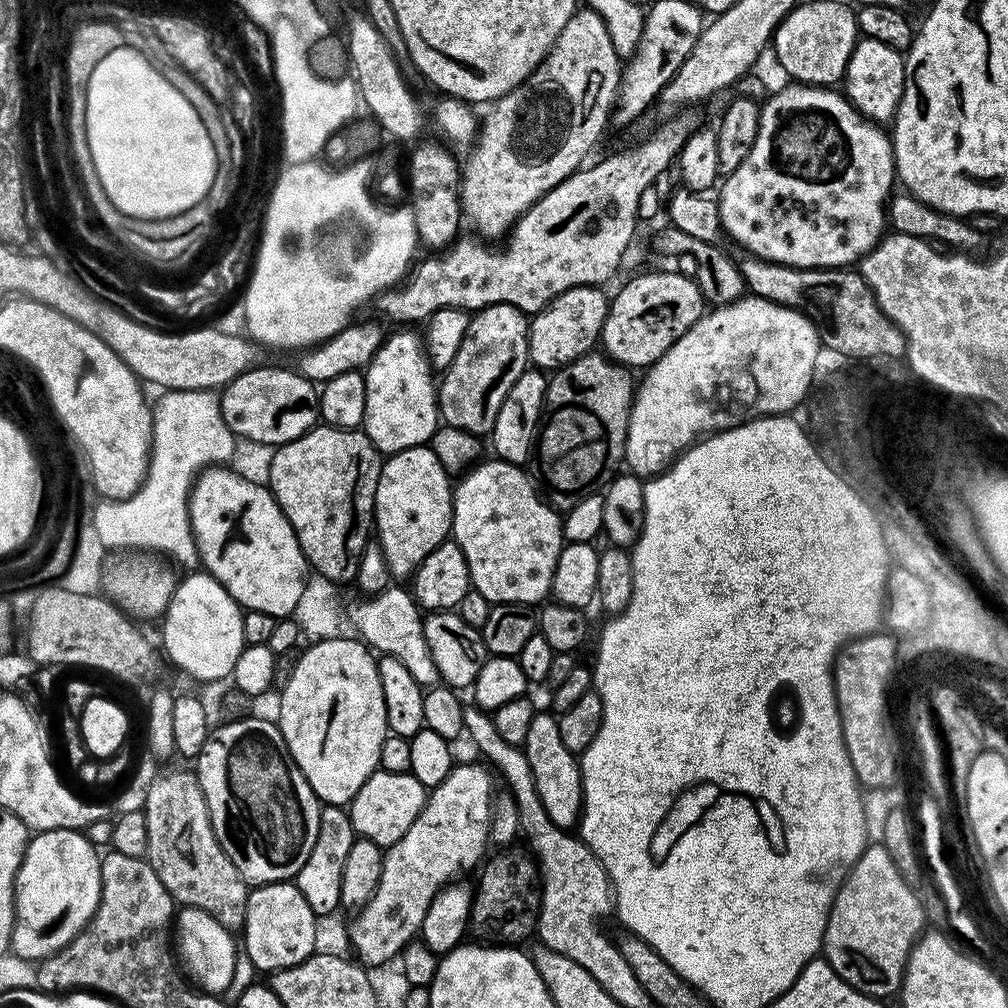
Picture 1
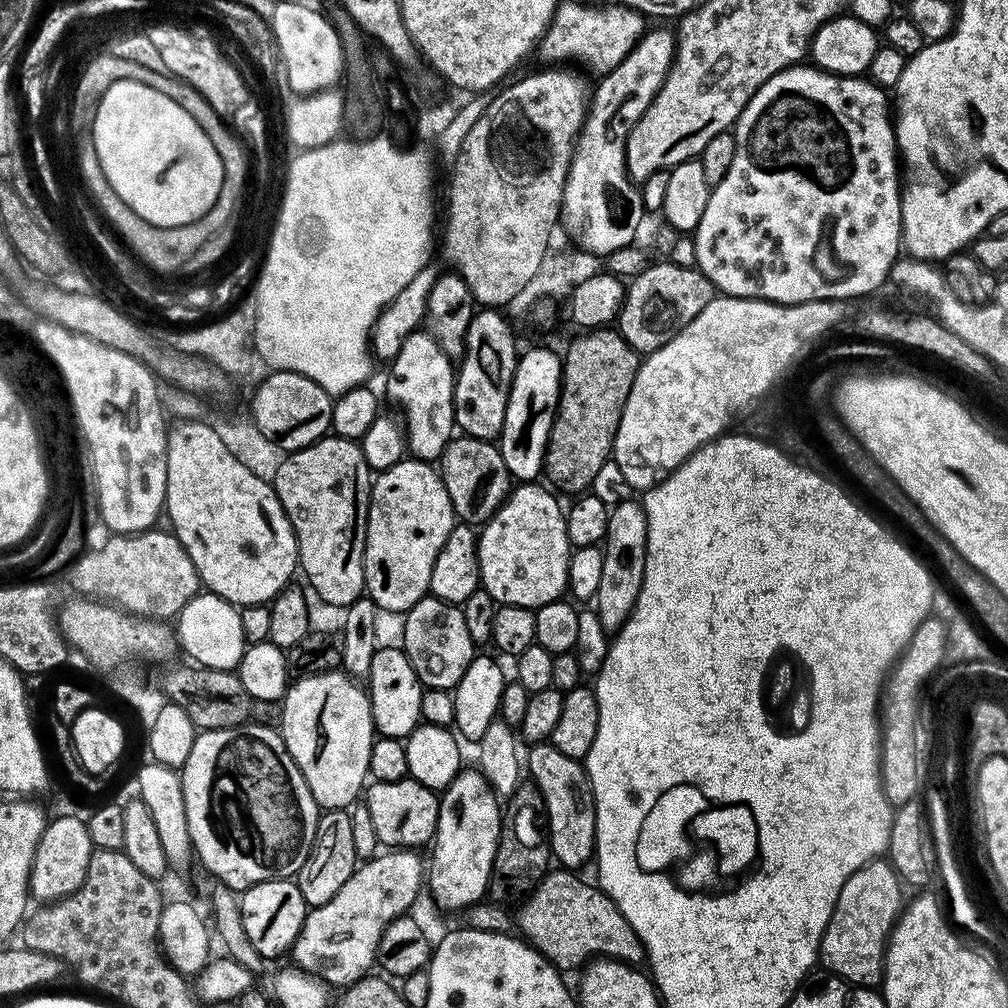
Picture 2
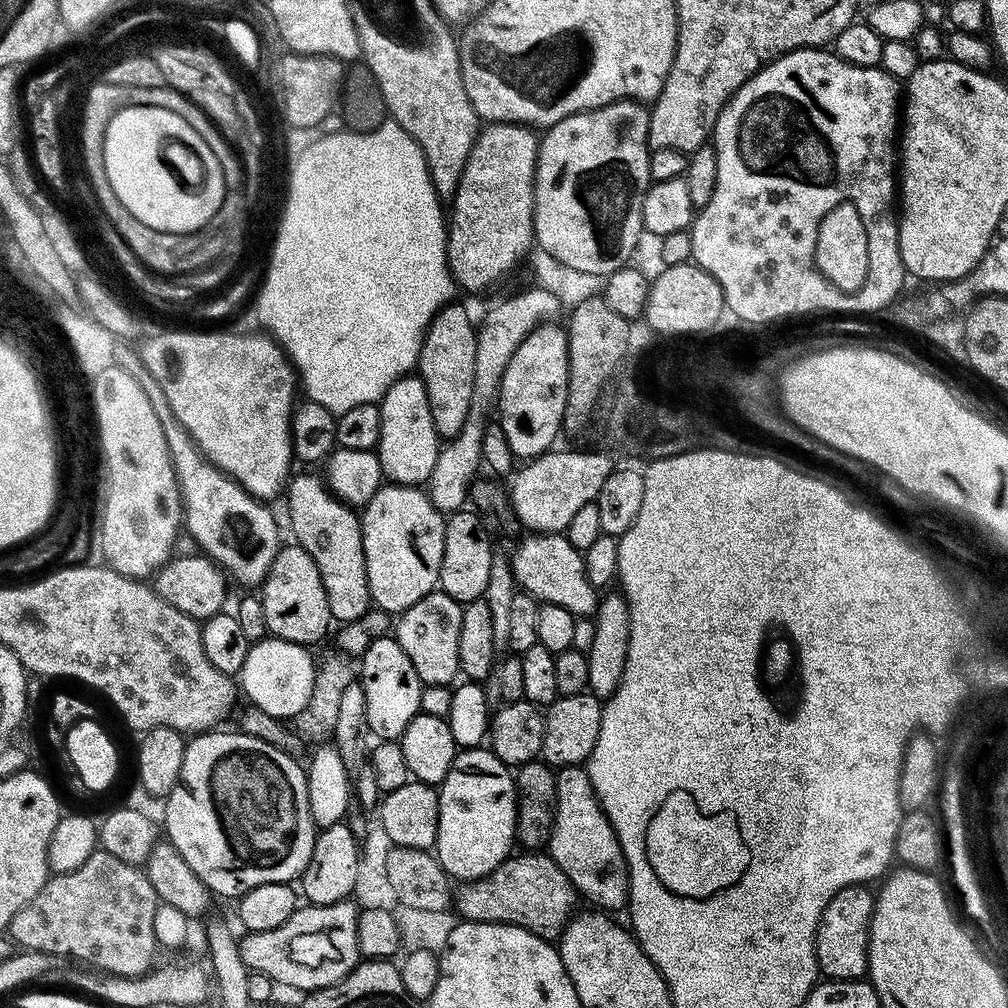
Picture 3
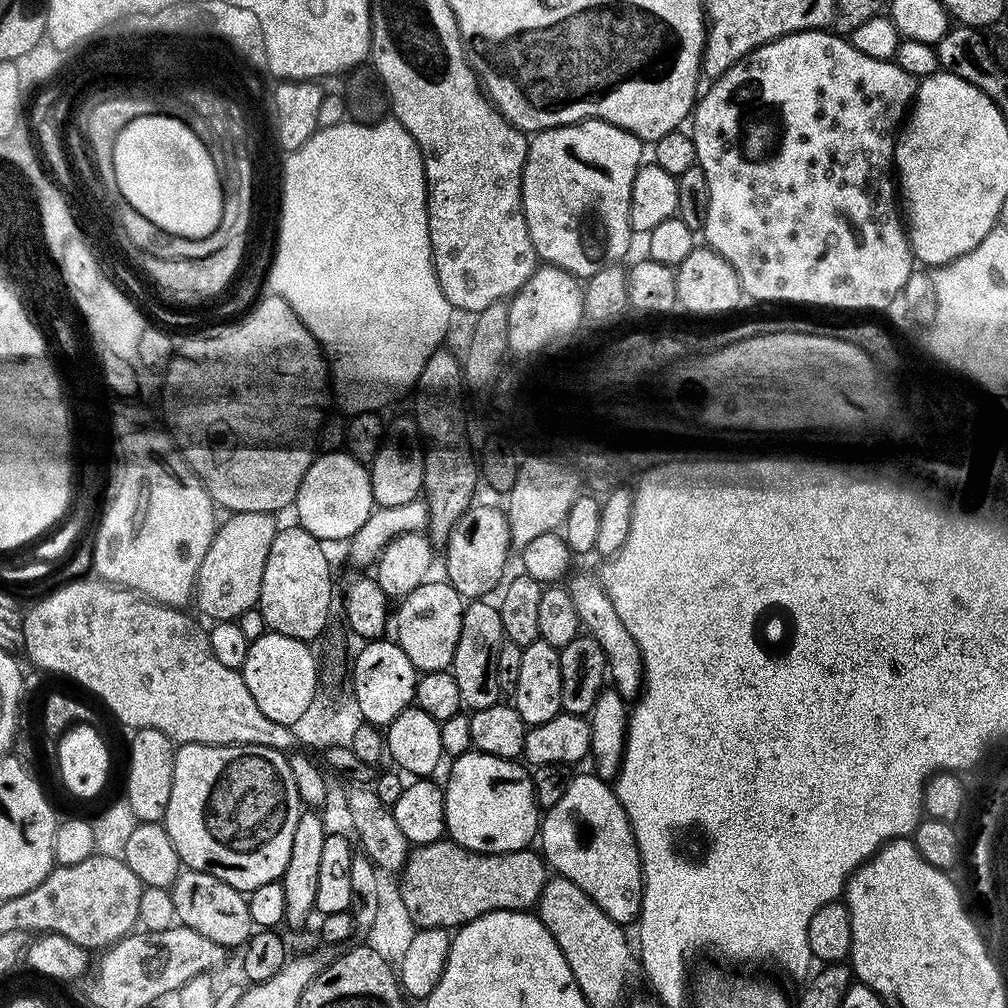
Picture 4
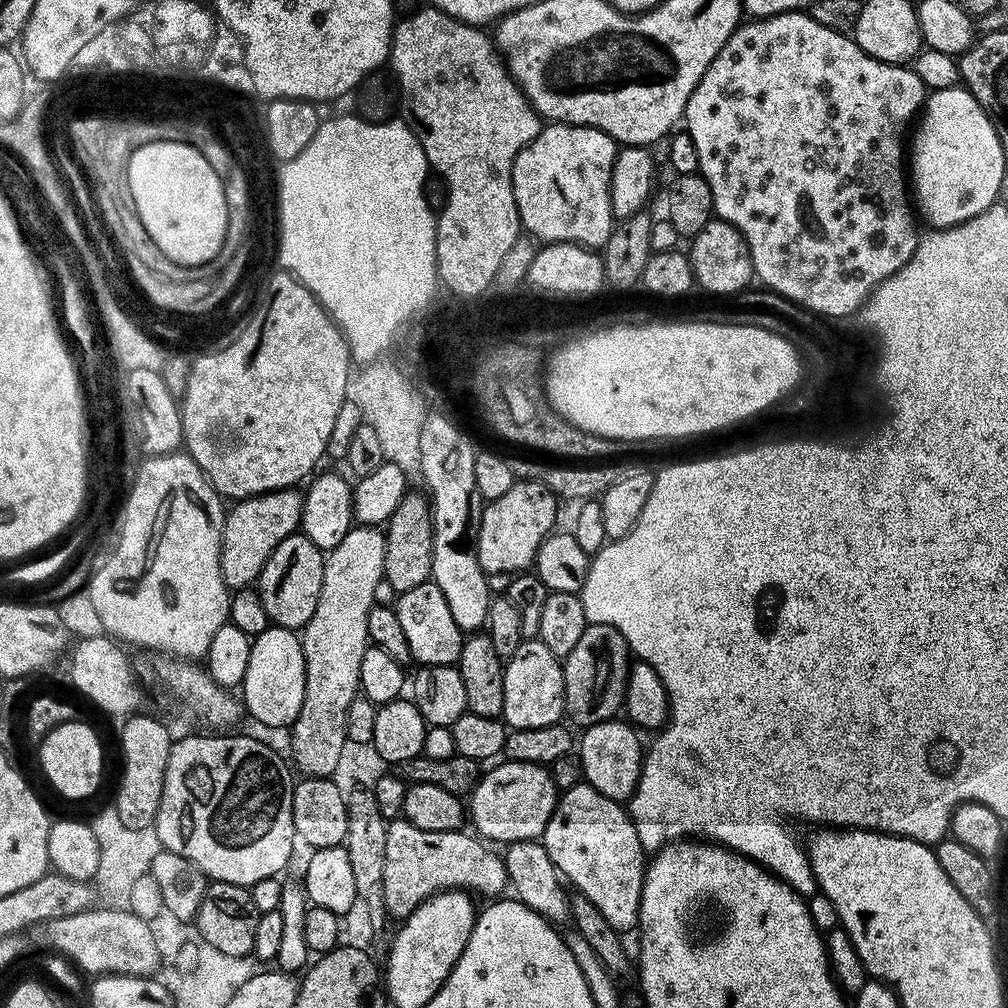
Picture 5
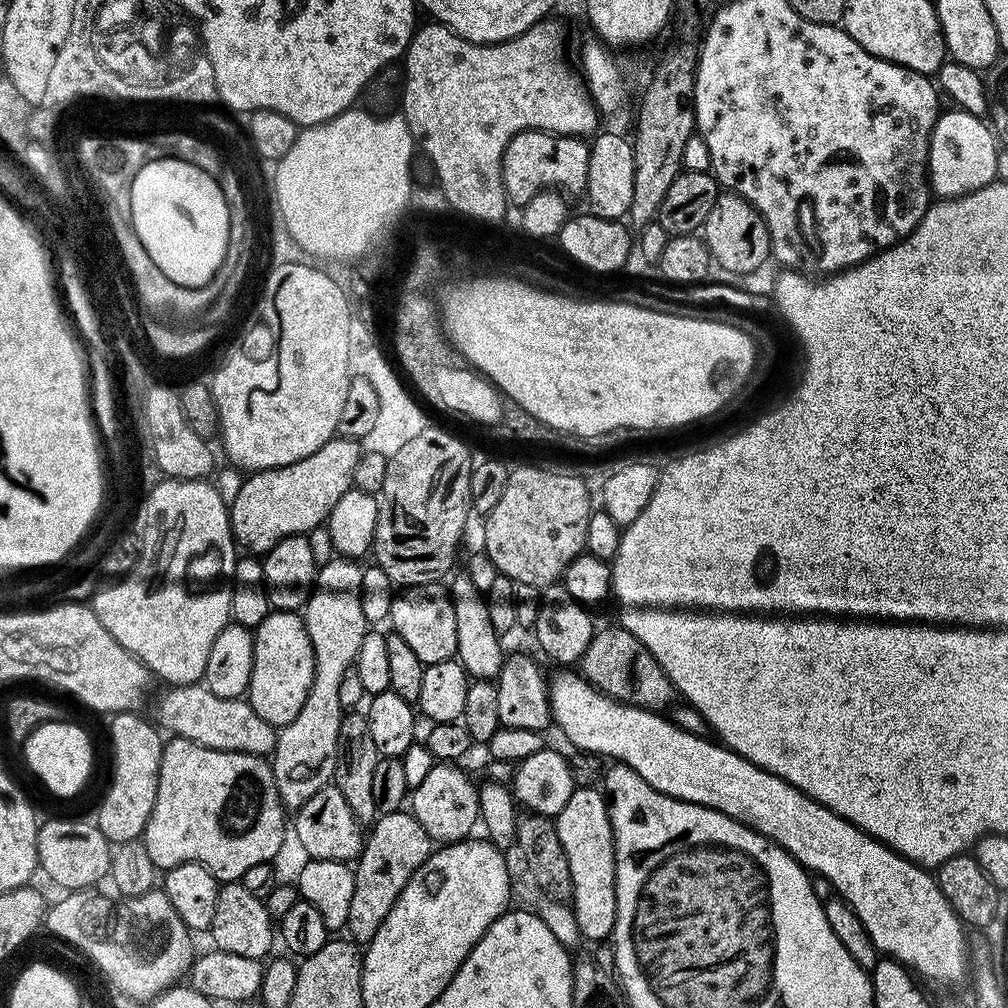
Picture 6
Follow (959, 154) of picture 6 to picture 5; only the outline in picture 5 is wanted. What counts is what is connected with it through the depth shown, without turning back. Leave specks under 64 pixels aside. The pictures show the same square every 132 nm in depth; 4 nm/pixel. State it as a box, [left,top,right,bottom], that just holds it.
[910,86,1006,230]

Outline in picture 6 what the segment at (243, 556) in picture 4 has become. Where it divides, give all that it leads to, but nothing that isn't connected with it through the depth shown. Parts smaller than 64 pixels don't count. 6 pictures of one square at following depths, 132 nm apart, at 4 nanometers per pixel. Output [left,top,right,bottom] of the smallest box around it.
[230,435,361,554]

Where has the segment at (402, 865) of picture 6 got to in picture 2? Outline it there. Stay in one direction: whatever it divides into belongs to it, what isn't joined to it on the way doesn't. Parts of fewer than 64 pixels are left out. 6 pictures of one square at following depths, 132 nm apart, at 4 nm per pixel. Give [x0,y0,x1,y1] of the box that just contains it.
[514,870,645,970]

